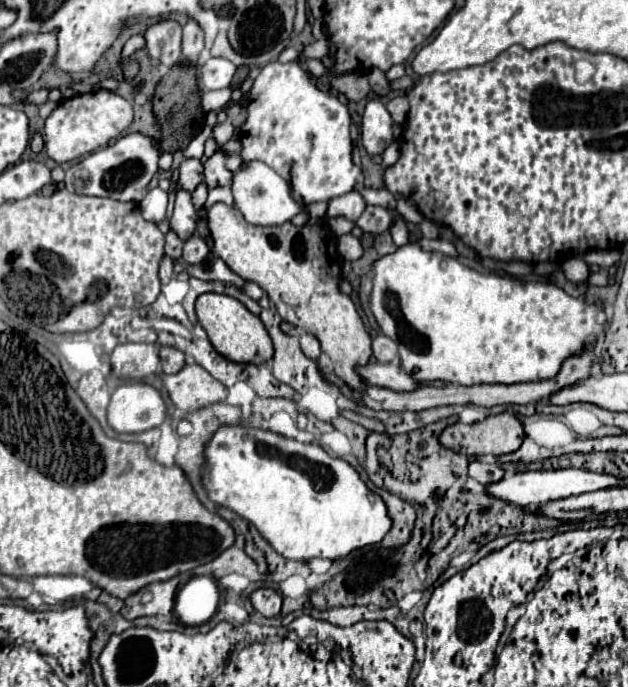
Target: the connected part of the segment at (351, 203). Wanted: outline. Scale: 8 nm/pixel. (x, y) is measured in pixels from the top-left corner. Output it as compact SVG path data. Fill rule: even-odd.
M349 192L349 194L343 194L339 198L333 198L329 200L329 210L327 210L327 218L331 216L343 216L351 222L357 222L357 218L363 214L365 210L365 200L359 192Z

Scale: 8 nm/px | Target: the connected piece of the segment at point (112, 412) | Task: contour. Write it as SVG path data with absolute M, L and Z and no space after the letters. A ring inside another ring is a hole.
M135 382L119 386L109 402L107 420L117 432L145 432L157 428L165 420L167 408L149 384Z

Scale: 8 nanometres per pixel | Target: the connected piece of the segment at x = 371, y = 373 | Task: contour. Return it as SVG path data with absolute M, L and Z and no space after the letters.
M393 360L391 364L379 364L379 362L369 362L367 366L357 370L359 376L363 376L367 380L367 384L371 386L383 386L395 392L411 392L417 390L421 384L411 378L411 374L407 374L401 366L399 360Z

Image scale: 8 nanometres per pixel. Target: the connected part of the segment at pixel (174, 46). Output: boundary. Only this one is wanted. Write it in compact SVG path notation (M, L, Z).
M161 20L151 24L143 34L147 42L147 54L161 62L165 68L183 60L181 54L181 24L175 20Z

